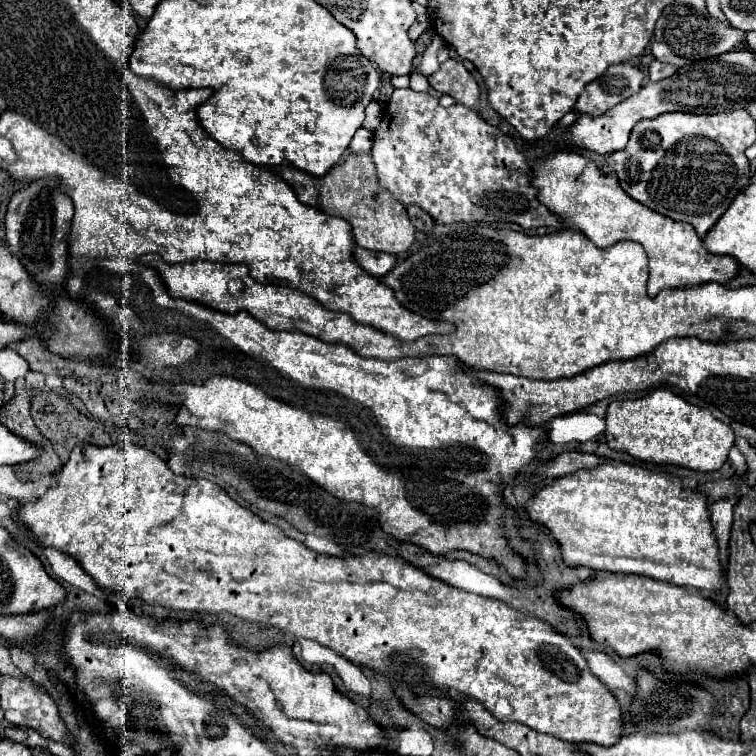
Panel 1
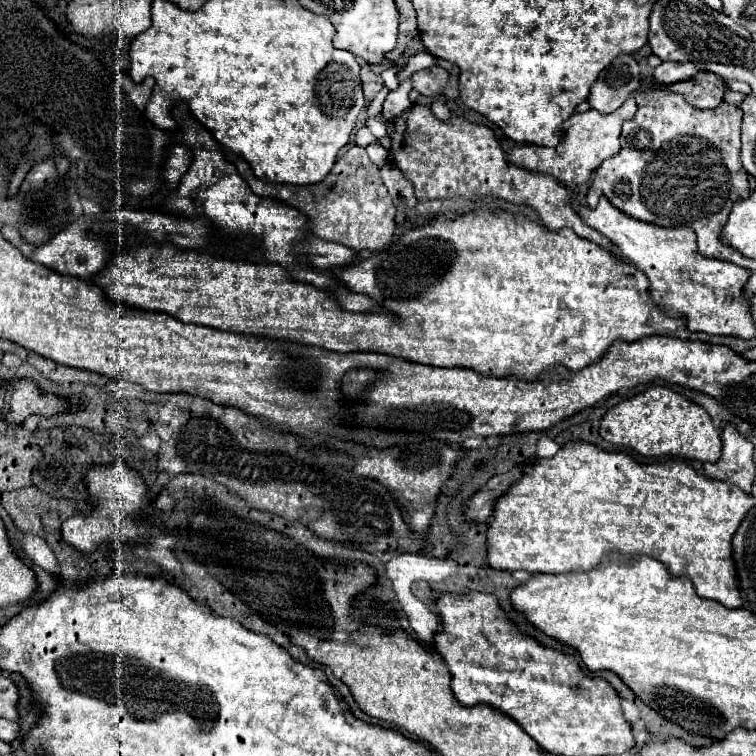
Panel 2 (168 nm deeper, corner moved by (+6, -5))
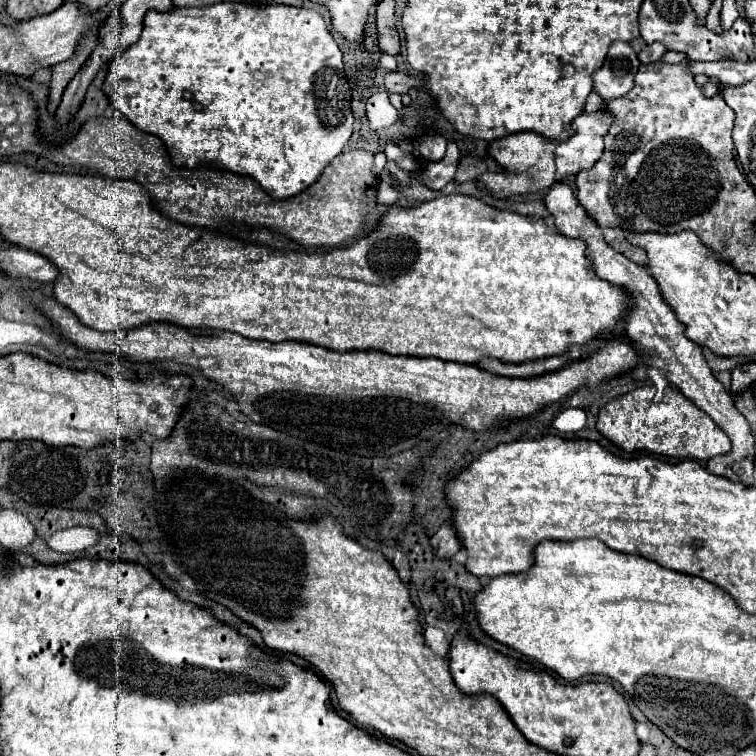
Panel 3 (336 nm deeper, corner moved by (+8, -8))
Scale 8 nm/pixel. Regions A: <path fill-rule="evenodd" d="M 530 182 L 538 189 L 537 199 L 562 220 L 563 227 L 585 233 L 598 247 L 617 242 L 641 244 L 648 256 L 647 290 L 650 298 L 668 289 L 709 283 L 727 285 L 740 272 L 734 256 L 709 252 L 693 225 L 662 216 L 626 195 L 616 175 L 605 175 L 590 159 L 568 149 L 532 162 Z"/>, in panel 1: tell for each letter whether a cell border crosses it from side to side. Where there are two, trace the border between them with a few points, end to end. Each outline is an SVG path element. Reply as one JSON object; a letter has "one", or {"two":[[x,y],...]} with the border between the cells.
{"A":"one"}

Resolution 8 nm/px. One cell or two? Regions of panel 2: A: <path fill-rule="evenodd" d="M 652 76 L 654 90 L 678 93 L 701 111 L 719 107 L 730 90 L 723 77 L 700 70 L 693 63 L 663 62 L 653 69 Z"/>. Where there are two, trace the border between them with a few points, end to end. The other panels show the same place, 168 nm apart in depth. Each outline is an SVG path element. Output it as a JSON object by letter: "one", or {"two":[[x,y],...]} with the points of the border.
{"A":{"two":[[699,69],[690,78],[665,85],[655,85]]}}

